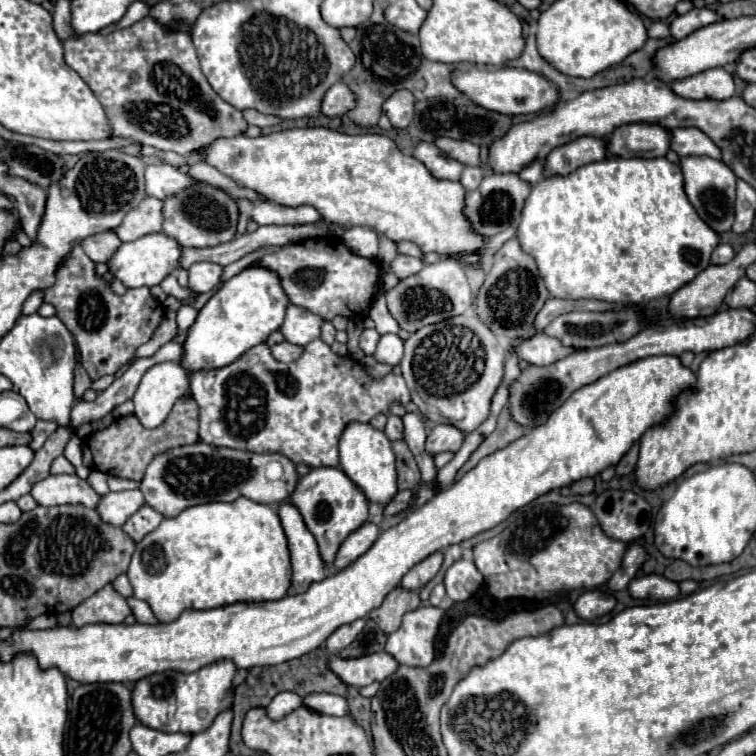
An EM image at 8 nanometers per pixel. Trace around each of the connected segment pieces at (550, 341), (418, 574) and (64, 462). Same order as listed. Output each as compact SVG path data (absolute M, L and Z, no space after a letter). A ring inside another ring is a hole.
M541 332L523 338L513 350L509 350L509 354L515 352L519 360L525 360L529 364L535 366L547 366L549 362L555 362L557 358L565 358L567 354L575 352L575 350L565 350L565 346L561 346L561 342L557 342L557 338L549 338Z
M435 552L429 558L425 558L423 562L419 562L417 566L413 566L401 580L401 588L405 590L419 590L423 588L441 568L443 564L443 552Z
M57 456L51 464L49 474L75 474L75 466L65 456Z

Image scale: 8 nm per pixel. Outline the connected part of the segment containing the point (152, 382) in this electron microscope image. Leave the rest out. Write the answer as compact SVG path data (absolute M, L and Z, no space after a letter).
M159 362L151 366L135 390L135 416L145 428L165 422L173 404L189 392L189 374L179 362Z

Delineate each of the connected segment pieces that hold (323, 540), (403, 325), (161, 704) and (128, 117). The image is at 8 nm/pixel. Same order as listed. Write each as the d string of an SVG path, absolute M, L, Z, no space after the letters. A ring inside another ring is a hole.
M329 466L311 468L305 476L301 476L297 480L297 486L295 486L293 494L289 496L289 502L303 516L303 522L305 522L307 530L315 536L315 540L319 544L319 554L327 564L333 564L341 542L351 532L355 532L357 528L361 528L367 522L365 496L339 468L329 468Z
M443 258L435 264L425 264L417 274L399 280L391 290L385 290L385 300L391 316L397 320L401 330L417 332L423 326L443 322L445 318L463 314L471 304L471 288L461 264L453 258Z
M215 662L213 666L203 666L201 670L193 674L181 674L181 672L161 672L153 674L149 678L137 680L133 692L131 692L131 706L135 718L153 730L161 732L183 732L183 734L197 734L205 730L205 726L211 726L213 718L221 712L227 710L233 702L233 676L235 676L235 666L233 662Z
M143 18L137 24L107 36L85 34L85 38L67 38L63 42L63 50L65 62L85 80L101 102L113 136L189 156L201 150L201 146L211 146L217 138L233 138L243 134L247 128L243 114L225 102L207 82L189 32L169 32L153 18Z

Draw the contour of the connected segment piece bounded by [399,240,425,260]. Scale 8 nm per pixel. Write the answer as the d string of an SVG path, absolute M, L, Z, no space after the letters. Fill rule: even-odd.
M407 240L399 244L399 254L409 254L409 256L415 256L415 258L419 258L419 260L425 258L425 254L421 252L421 248L419 248L415 242L407 242Z

